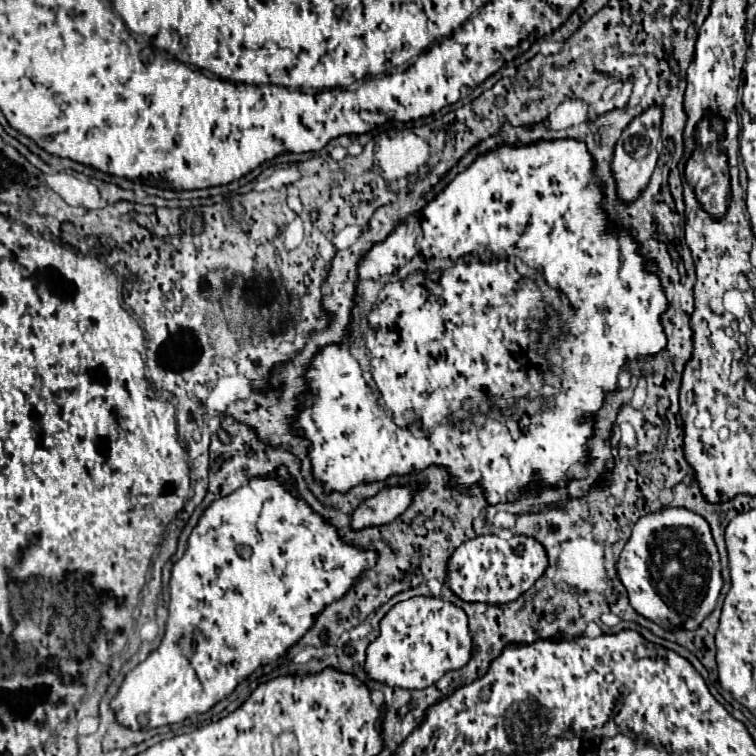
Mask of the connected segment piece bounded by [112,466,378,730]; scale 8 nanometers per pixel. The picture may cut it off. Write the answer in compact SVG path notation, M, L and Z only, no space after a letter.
M280 466L278 470L266 474L266 476L258 476L258 478L250 478L250 482L246 486L240 486L238 490L230 492L226 498L218 498L214 500L204 514L200 516L196 528L192 530L190 538L188 538L188 548L184 552L184 556L172 566L172 578L170 578L170 606L168 606L168 624L166 624L166 632L164 638L160 642L160 646L142 662L138 664L122 682L118 696L112 700L112 708L116 712L116 718L120 724L138 730L140 722L142 722L142 730L152 730L158 726L166 726L166 724L174 724L174 722L182 722L192 714L202 714L208 712L216 702L228 698L232 694L232 690L246 680L256 668L274 662L278 658L282 658L288 648L292 648L306 632L308 628L314 624L316 616L334 600L342 598L350 586L354 586L354 582L358 582L358 578L370 568L374 566L374 562L378 560L378 554L374 554L374 550L362 550L354 544L344 542L338 536L338 528L334 524L330 524L328 520L324 520L320 514L316 514L310 504L306 504L302 498L292 496L290 492L290 484L294 482L294 478L290 476L286 466Z

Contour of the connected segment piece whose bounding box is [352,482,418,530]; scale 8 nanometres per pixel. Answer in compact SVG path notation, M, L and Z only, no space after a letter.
M412 482L382 488L376 496L366 498L352 512L352 528L360 530L364 526L374 526L374 524L380 526L392 522L394 518L398 518L398 514L406 510L406 506L410 506L414 490L418 490L418 486L414 486Z

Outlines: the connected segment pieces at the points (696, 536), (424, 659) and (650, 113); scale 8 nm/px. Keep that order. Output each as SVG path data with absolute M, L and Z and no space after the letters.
M662 508L658 512L650 512L642 516L634 524L632 536L626 542L624 550L620 552L616 570L618 570L618 578L628 590L632 608L666 630L674 626L686 630L698 628L702 620L714 610L722 588L720 558L718 558L714 538L710 534L710 526L700 514L694 514L692 510L686 508Z
M414 596L394 604L380 620L380 634L366 648L364 670L370 680L400 688L426 688L438 682L446 672L462 668L470 660L472 638L468 632L468 616L456 604Z
M652 106L640 116L636 116L616 142L612 158L612 174L616 180L616 194L624 204L634 202L634 198L638 198L638 194L642 194L642 190L648 186L648 180L658 160L656 144L660 142L660 124L662 124L662 110L658 106Z

